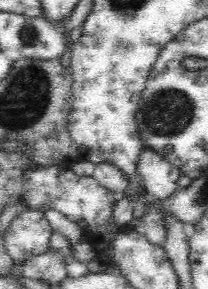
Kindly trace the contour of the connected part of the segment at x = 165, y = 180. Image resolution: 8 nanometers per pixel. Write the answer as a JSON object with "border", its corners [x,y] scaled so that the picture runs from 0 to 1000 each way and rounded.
{"border":[[[688,502],[659,533],[654,609],[654,633],[712,678],[813,696],[817,675],[851,654],[865,588],[764,529]]]}

